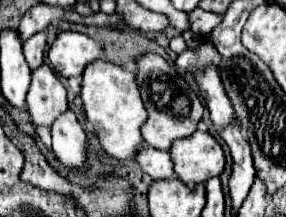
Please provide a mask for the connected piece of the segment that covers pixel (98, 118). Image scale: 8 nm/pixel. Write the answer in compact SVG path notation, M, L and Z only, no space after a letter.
M96 59L84 69L80 97L86 119L94 127L104 151L116 159L132 159L142 145L140 125L146 121L146 109L138 97L138 87L134 85L134 73L120 65Z

